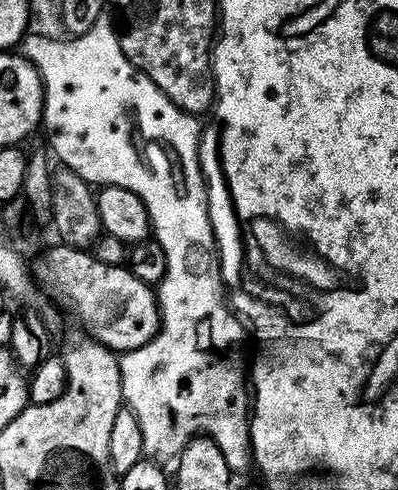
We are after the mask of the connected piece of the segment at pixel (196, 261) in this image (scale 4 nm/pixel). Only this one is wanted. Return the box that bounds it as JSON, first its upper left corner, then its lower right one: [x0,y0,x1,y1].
[18,17,250,473]

